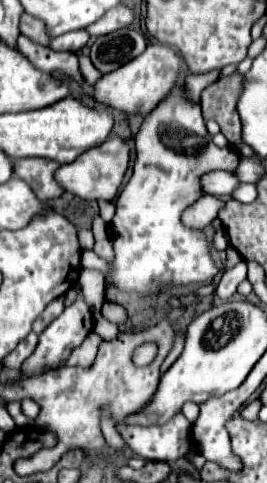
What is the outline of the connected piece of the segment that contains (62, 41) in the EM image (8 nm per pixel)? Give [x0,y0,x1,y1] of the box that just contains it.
[49,30,89,52]

